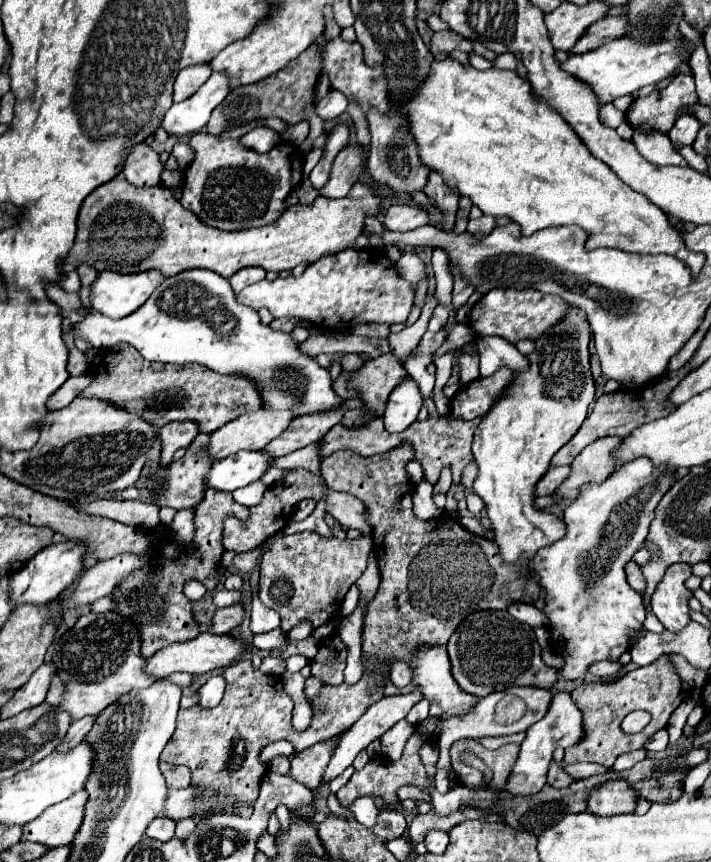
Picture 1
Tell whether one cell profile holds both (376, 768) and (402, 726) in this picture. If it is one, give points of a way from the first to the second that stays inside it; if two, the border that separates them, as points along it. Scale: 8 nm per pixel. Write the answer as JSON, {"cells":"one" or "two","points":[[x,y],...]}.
{"cells":"two","points":[[383,757],[392,762],[399,761],[407,741],[416,732]]}

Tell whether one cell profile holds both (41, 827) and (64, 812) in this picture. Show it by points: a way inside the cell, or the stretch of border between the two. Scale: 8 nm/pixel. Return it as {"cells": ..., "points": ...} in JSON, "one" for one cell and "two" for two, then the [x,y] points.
{"cells":"one","points":[[55,820]]}

